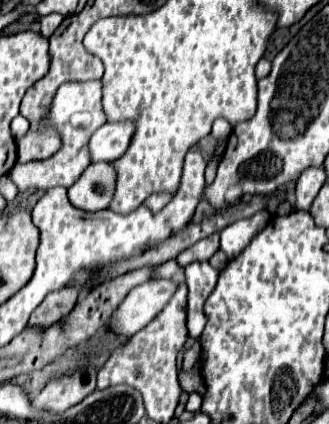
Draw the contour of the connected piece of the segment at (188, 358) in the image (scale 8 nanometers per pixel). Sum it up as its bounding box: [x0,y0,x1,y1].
[183,343,201,371]

